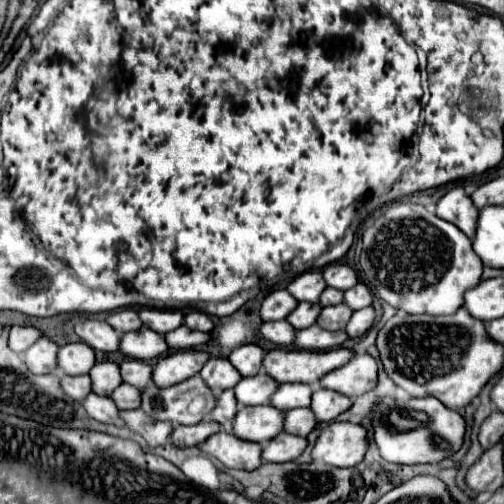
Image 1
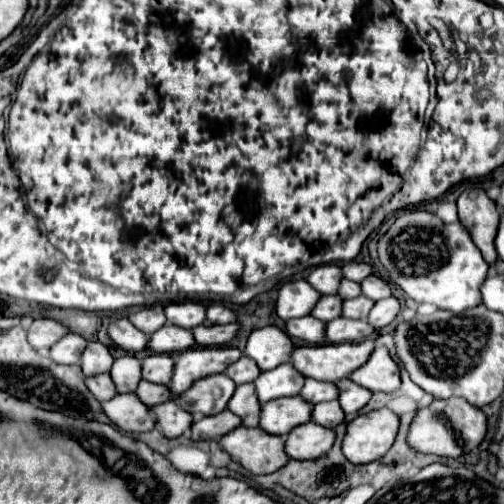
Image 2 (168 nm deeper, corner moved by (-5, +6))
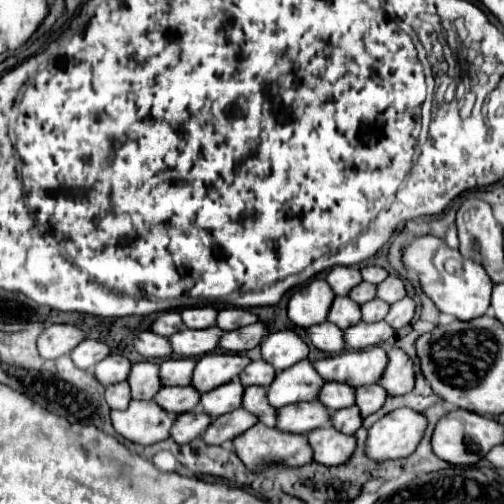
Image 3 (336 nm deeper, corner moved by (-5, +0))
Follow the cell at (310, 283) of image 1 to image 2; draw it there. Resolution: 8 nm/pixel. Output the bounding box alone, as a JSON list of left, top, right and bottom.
[306,263,342,295]

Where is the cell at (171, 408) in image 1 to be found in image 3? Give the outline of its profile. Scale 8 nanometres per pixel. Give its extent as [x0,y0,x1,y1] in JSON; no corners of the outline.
[198,379,244,417]

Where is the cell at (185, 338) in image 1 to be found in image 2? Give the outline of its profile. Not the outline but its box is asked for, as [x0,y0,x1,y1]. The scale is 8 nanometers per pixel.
[192,323,238,347]

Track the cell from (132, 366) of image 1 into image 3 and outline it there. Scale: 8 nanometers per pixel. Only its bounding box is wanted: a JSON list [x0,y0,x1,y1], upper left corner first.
[160,359,194,385]

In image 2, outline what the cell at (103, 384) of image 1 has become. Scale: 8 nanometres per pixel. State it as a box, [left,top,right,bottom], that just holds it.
[110,355,142,393]

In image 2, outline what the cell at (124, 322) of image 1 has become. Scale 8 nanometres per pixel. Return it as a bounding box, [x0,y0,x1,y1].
[128,303,166,333]

